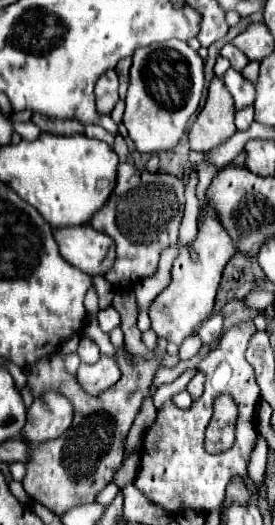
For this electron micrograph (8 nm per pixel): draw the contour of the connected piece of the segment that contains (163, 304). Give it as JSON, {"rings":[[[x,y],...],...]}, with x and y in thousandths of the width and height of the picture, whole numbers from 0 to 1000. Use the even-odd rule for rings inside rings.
{"rings":[[[756,389],[742,392],[742,400],[749,408],[742,408],[735,430],[720,430],[720,450],[684,469],[655,472],[655,488],[633,495],[618,545],[589,560],[575,560],[545,583],[553,629],[575,636],[575,644],[604,644],[611,651],[633,651],[633,655],[662,655],[669,640],[691,640],[698,632],[713,632],[727,617],[764,602],[807,514],[822,499],[844,491],[844,484],[858,480],[836,450],[815,442],[785,408],[756,396]],[[698,476],[720,484],[713,499],[691,495]]]}

